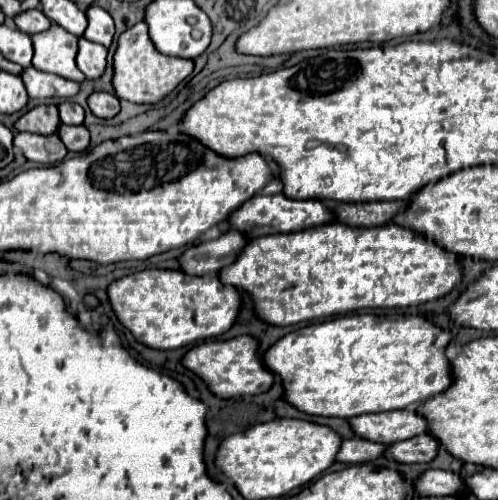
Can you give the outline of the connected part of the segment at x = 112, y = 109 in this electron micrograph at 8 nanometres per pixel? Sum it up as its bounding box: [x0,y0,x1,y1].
[89,93,121,119]

